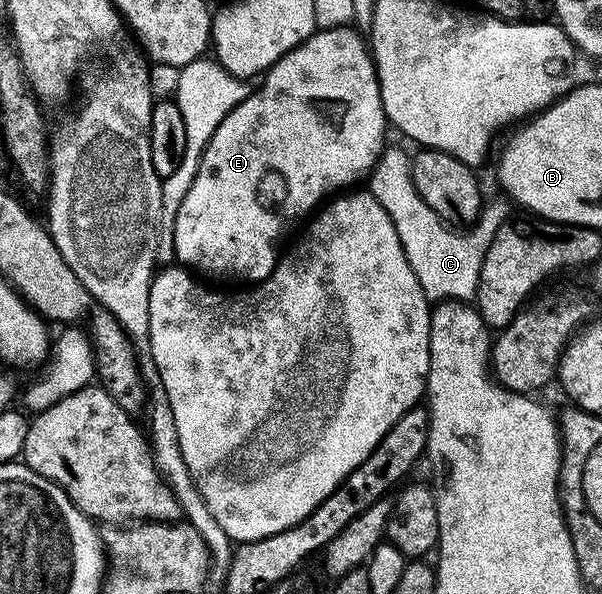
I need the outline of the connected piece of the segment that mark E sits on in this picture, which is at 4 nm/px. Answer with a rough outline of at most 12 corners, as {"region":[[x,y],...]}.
{"region":[[314,31],[207,141],[178,264],[262,283],[387,146],[373,56]]}

